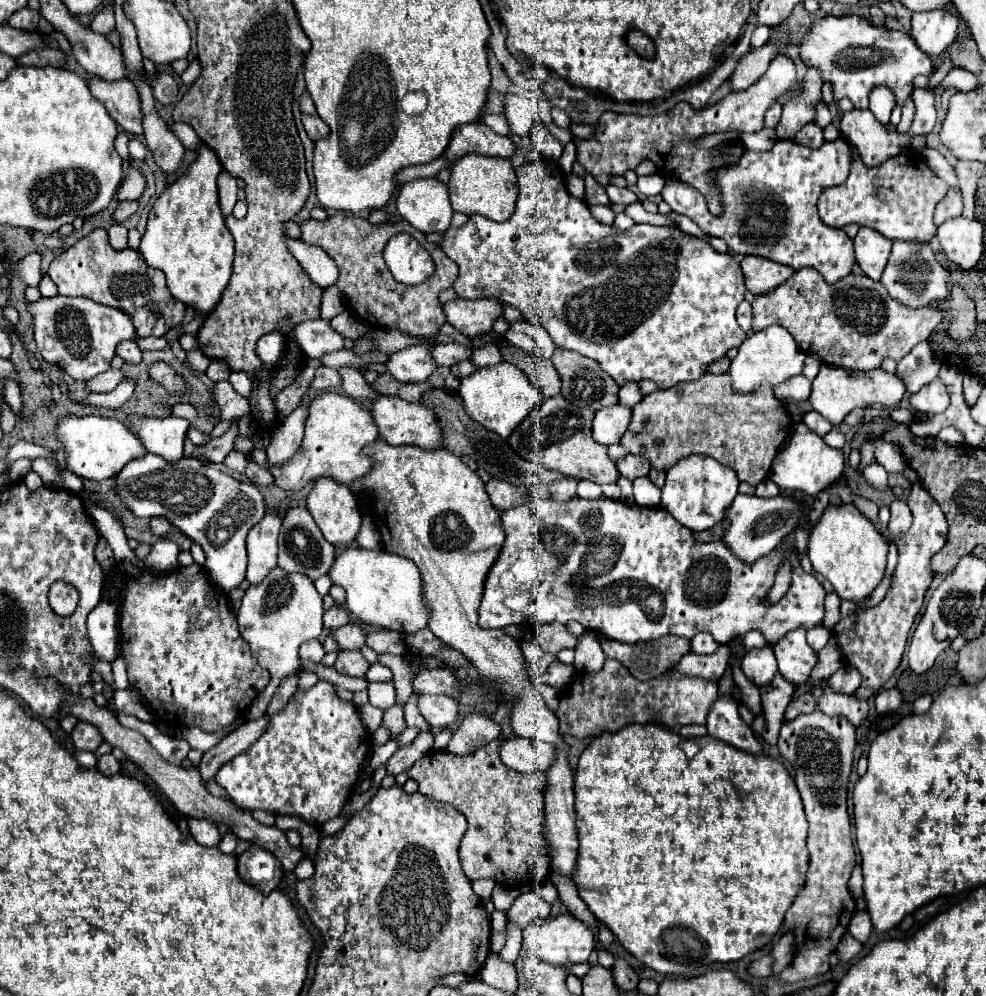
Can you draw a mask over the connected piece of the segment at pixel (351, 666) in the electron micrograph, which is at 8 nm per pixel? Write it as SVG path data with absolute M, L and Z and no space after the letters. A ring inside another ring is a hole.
M342 651L334 663L334 669L344 675L352 677L364 677L368 671L370 663L362 657L360 651Z

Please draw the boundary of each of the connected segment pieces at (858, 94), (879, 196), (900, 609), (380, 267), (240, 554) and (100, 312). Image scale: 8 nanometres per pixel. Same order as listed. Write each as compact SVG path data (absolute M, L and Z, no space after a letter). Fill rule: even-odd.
M858 15L850 17L820 17L816 19L802 43L800 43L800 59L804 65L812 65L820 69L822 81L832 85L834 103L842 97L848 97L856 109L868 107L868 93L876 85L886 85L896 93L898 105L892 111L892 125L900 121L900 109L904 101L912 95L912 79L916 75L932 75L932 61L930 57L916 47L912 37L902 31L890 31L886 27L874 27L866 19ZM852 49L872 49L876 53L876 61L868 61L868 65L840 65L840 53L852 53Z
M904 153L886 161L876 169L868 169L858 155L854 155L852 171L844 185L826 189L818 199L820 219L830 227L844 227L858 223L876 229L886 239L904 239L928 243L936 235L932 221L934 207L946 197L948 185L930 171L920 155Z
M920 483L912 485L908 507L912 509L914 521L912 521L912 527L896 539L900 559L894 571L894 581L892 581L890 591L886 593L882 603L878 603L876 607L844 617L834 627L834 639L842 647L848 665L856 667L862 673L862 685L854 693L860 699L868 699L870 695L874 695L896 673L902 661L902 655L904 655L910 627L918 611L922 609L924 595L934 577L934 571L930 569L930 559L946 543L946 531L948 531L946 517L940 505L936 505L936 501L930 497L930 493L926 493L926 489Z
M334 215L334 217L328 217L326 221L310 219L310 221L302 223L300 227L302 227L304 243L322 247L336 261L336 265L340 269L340 279L336 285L346 295L348 305L356 313L358 319L362 319L374 327L402 329L406 333L416 333L420 337L436 335L440 331L440 327L446 323L438 293L452 287L452 283L458 277L458 269L436 245L426 241L424 233L414 229L408 221L372 225L366 219ZM398 233L408 233L416 241L420 241L420 245L426 247L432 261L436 263L436 273L426 283L402 285L390 275L390 271L382 259L382 251L384 251L384 245L388 243L388 239Z
M146 453L118 473L116 489L134 515L166 517L182 535L196 541L206 553L206 569L212 581L226 593L244 581L246 535L266 513L264 495L256 485L236 481L196 457L182 457L172 463L160 455Z
M42 297L36 303L28 303L28 309L34 315L34 339L42 357L76 381L88 381L104 373L116 357L116 345L124 339L136 339L128 315L84 297Z

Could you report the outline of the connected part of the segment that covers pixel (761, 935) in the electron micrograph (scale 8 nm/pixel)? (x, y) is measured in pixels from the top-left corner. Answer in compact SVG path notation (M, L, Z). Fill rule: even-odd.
M632 723L616 733L602 733L584 749L574 777L574 791L576 791L574 809L576 809L576 831L580 847L572 881L578 889L578 895L594 913L594 917L614 933L614 937L628 953L632 953L638 961L642 961L644 965L661 974L668 974L668 967L686 961L692 961L698 967L710 963L734 962L742 959L746 953L754 953L764 945L768 945L772 937L778 933L786 909L792 905L792 901L804 887L810 861L806 847L808 821L802 809L800 793L790 773L780 761L768 755L744 753L708 735L700 737L700 753L694 759L688 759L680 749L683 740L684 738L670 729L652 723L648 725Z

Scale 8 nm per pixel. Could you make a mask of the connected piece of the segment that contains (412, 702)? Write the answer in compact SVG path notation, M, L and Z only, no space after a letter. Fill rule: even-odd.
M412 693L408 703L404 705L404 719L408 723L408 727L420 727L420 731L430 731L430 725L426 725L424 717L420 715L420 709L418 709L418 697L420 693Z

